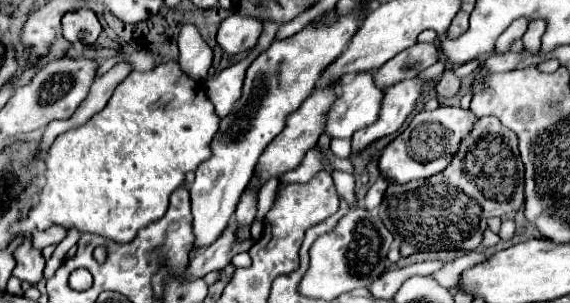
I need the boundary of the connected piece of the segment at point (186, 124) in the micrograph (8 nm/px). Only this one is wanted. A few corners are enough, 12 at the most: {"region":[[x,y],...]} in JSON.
{"region":[[178,61],[132,71],[46,153],[30,211],[132,241],[220,119]]}

